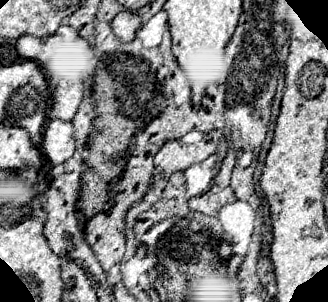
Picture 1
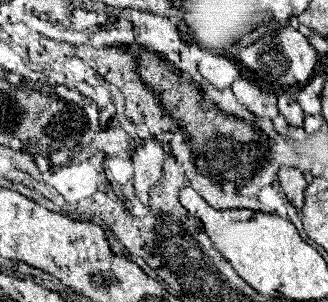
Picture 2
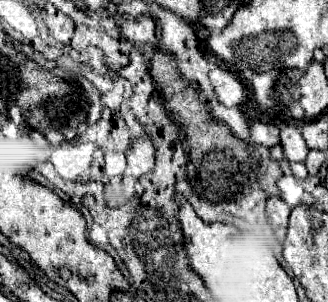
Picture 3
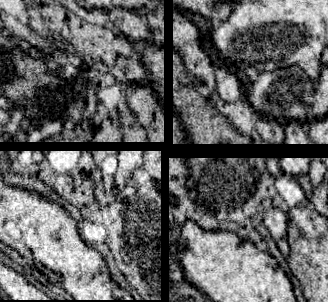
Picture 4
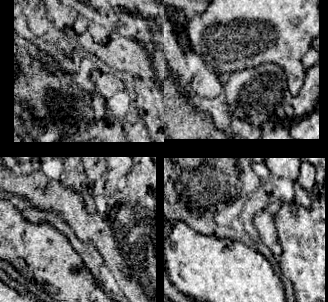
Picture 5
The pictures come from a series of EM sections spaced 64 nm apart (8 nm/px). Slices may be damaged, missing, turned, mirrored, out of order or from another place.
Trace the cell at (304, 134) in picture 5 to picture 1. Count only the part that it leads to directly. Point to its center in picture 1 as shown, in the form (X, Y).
(41, 50)

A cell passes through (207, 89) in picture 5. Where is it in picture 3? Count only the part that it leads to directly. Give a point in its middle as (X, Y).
(230, 90)

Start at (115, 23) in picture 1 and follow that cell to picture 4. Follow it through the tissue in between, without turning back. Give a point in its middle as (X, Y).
(276, 221)

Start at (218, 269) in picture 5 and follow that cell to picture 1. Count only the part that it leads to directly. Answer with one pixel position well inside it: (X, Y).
(203, 8)

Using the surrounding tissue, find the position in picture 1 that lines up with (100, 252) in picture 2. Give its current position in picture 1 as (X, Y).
(283, 159)

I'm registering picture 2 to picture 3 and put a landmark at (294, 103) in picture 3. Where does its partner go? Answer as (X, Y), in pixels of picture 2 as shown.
(281, 76)

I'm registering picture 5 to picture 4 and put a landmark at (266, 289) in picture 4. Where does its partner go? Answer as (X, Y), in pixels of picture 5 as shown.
(260, 289)

